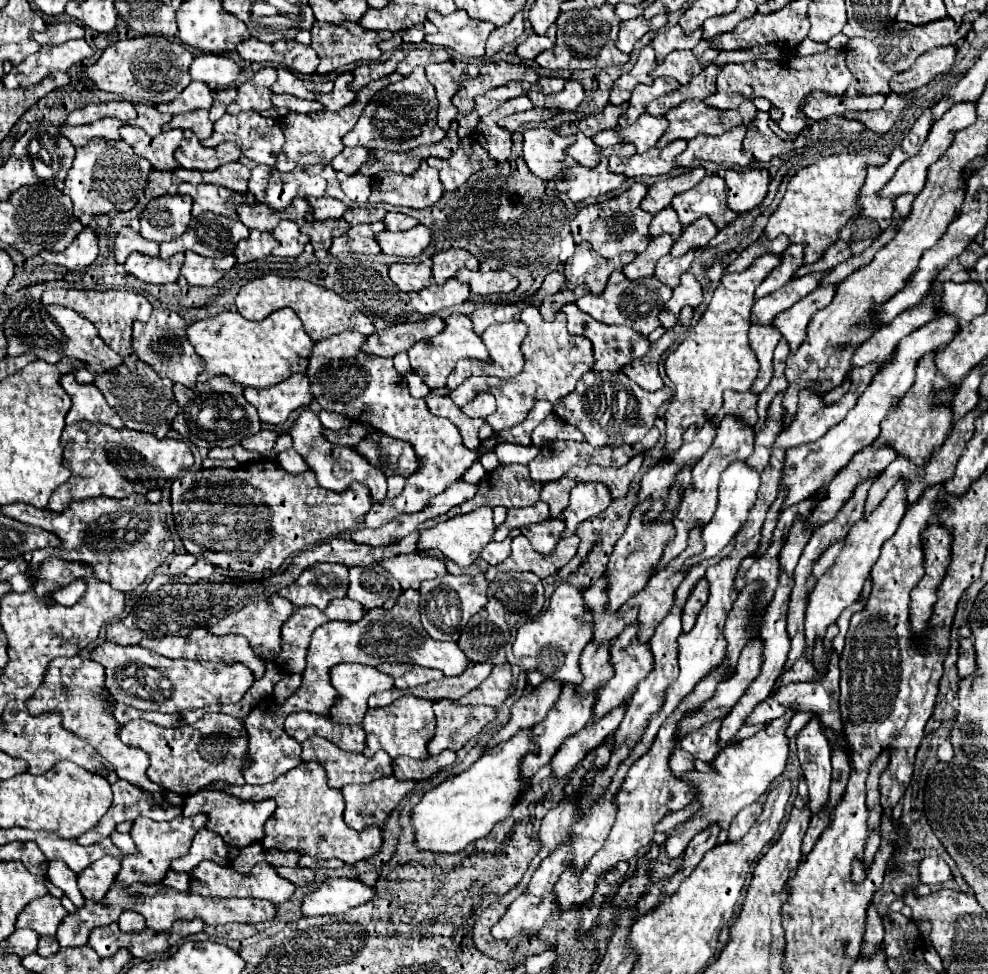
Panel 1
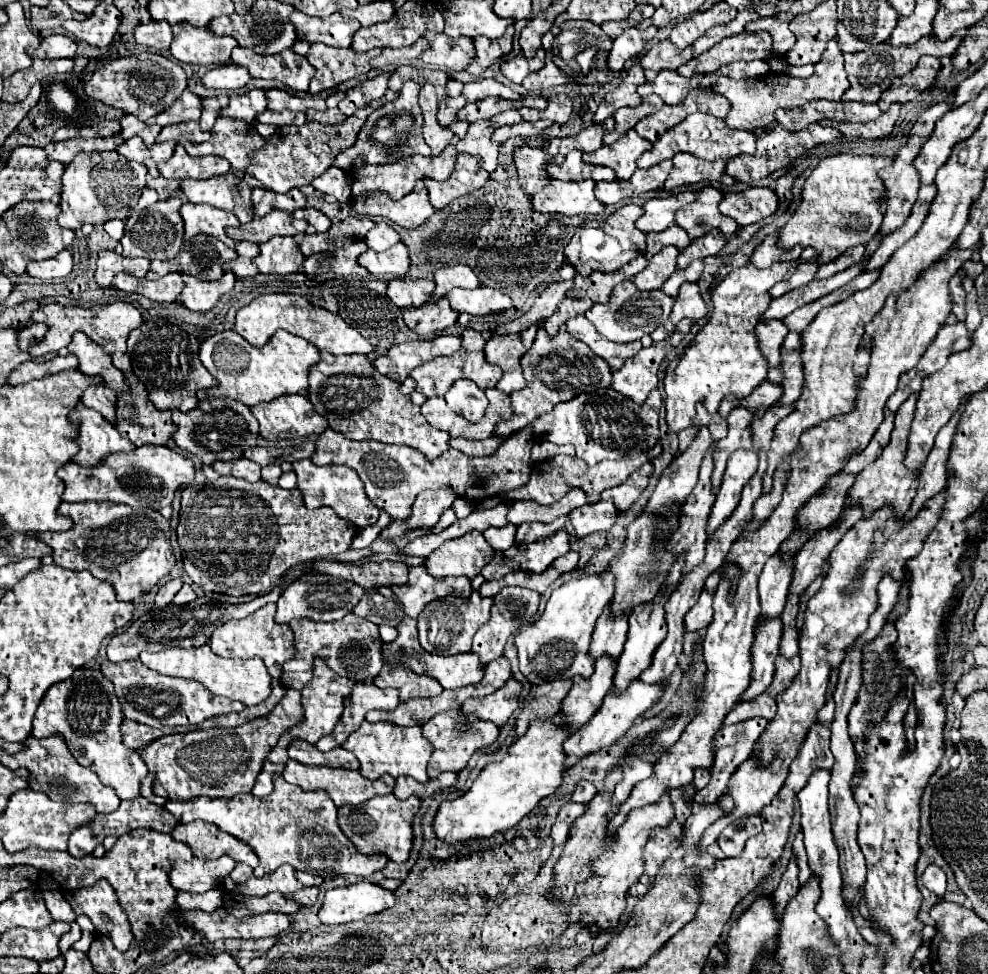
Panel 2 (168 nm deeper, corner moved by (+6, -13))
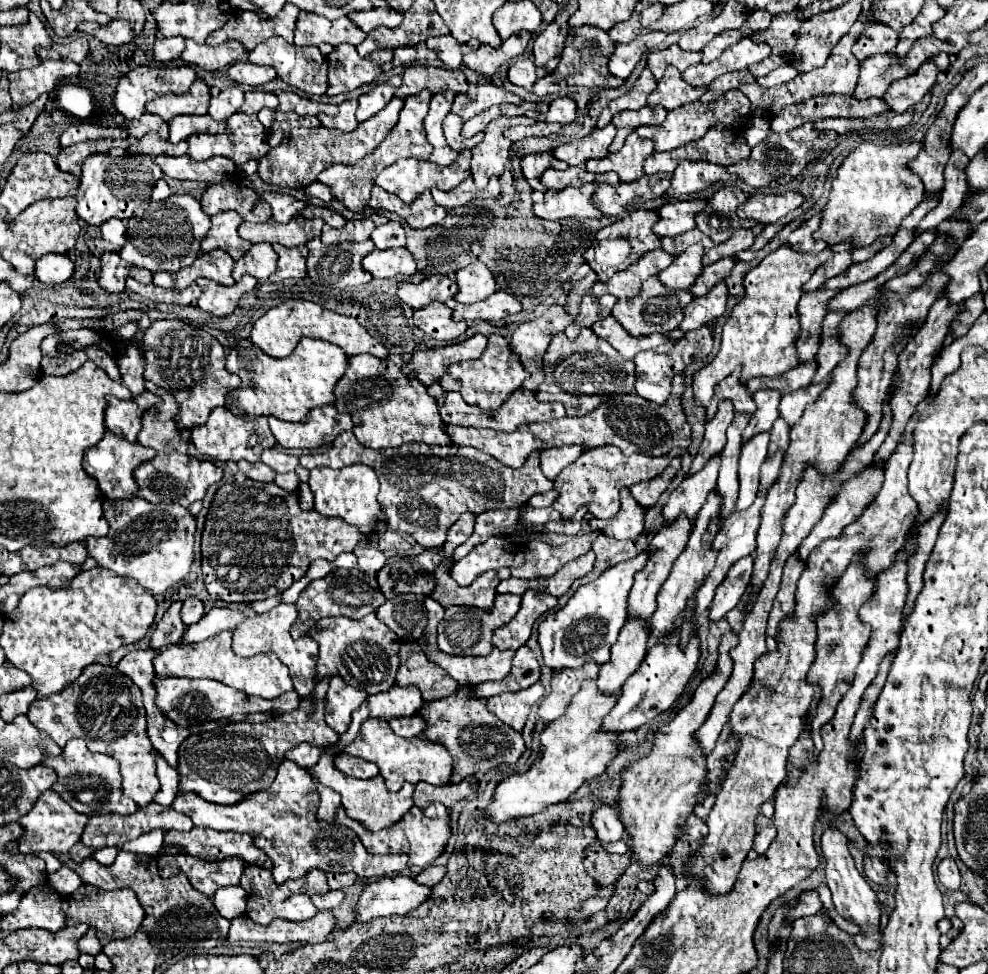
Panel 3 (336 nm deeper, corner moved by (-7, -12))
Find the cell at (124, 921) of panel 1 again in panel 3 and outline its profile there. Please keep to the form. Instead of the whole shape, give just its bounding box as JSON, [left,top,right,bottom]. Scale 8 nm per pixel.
[67,884,143,944]

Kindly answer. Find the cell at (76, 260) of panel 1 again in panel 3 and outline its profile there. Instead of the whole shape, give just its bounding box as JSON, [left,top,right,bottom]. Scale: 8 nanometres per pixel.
[35,254,73,284]

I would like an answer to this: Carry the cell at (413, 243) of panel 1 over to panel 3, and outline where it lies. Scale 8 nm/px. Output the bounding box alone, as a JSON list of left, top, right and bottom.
[361,248,415,278]

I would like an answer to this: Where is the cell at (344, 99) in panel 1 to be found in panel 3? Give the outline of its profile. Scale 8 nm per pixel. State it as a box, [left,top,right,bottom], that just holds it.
[319,99,359,132]

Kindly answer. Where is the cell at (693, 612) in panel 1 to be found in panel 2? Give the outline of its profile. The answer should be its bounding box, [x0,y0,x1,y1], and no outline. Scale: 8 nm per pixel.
[684,571,720,631]

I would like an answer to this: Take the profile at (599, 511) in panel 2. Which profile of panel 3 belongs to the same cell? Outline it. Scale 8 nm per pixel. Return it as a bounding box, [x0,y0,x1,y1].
[601,488,645,540]

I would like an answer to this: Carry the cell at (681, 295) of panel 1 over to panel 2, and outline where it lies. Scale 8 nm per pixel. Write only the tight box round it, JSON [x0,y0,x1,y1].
[669,283,708,325]

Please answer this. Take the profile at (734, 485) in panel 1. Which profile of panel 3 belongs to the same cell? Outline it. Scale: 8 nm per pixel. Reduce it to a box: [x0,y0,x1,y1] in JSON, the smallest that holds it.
[737,432,769,510]

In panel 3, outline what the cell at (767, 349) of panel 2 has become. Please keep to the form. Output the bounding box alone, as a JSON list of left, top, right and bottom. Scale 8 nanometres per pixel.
[799,290,841,362]

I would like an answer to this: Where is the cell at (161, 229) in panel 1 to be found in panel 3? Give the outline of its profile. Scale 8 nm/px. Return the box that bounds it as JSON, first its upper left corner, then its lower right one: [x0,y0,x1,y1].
[119,194,211,272]

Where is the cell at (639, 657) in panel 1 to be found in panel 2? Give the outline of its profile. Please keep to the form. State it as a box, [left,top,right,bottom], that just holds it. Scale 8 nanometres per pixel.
[614,561,680,693]

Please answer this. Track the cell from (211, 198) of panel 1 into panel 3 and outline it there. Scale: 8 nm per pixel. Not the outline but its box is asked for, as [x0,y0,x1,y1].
[201,212,251,260]

